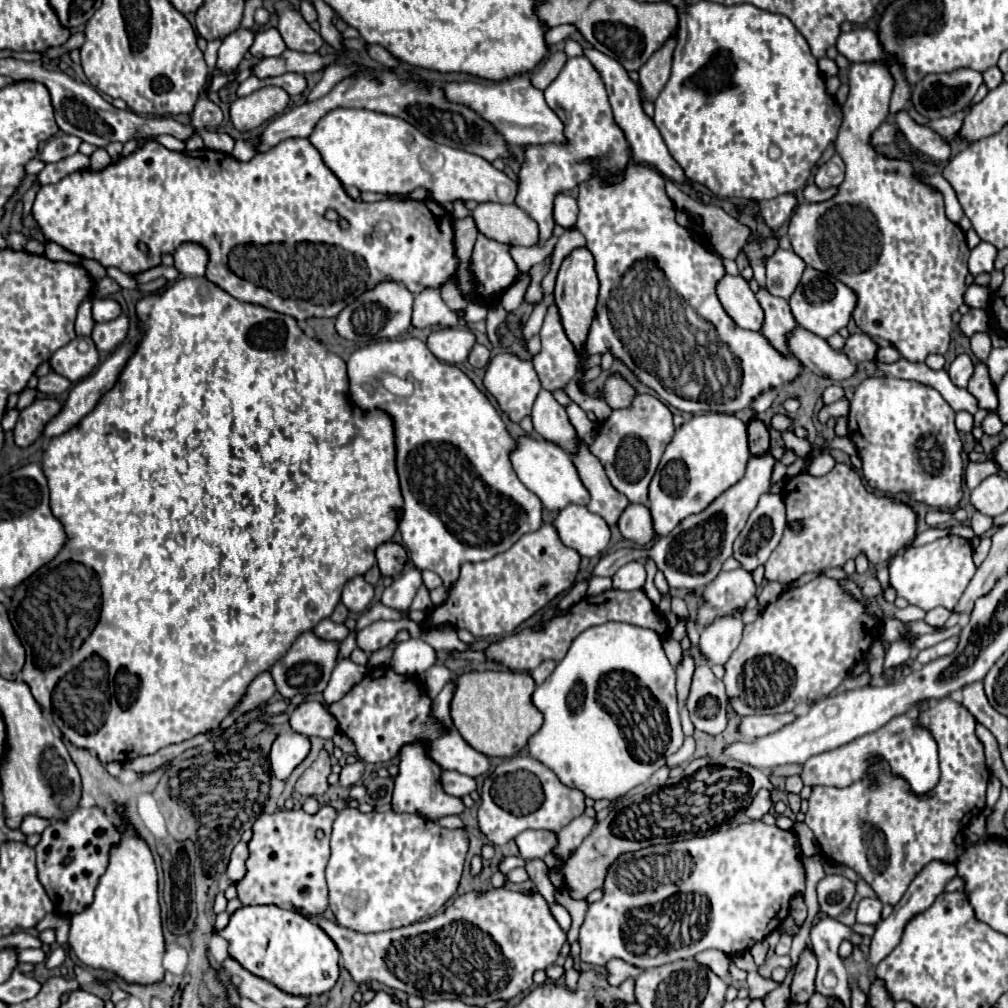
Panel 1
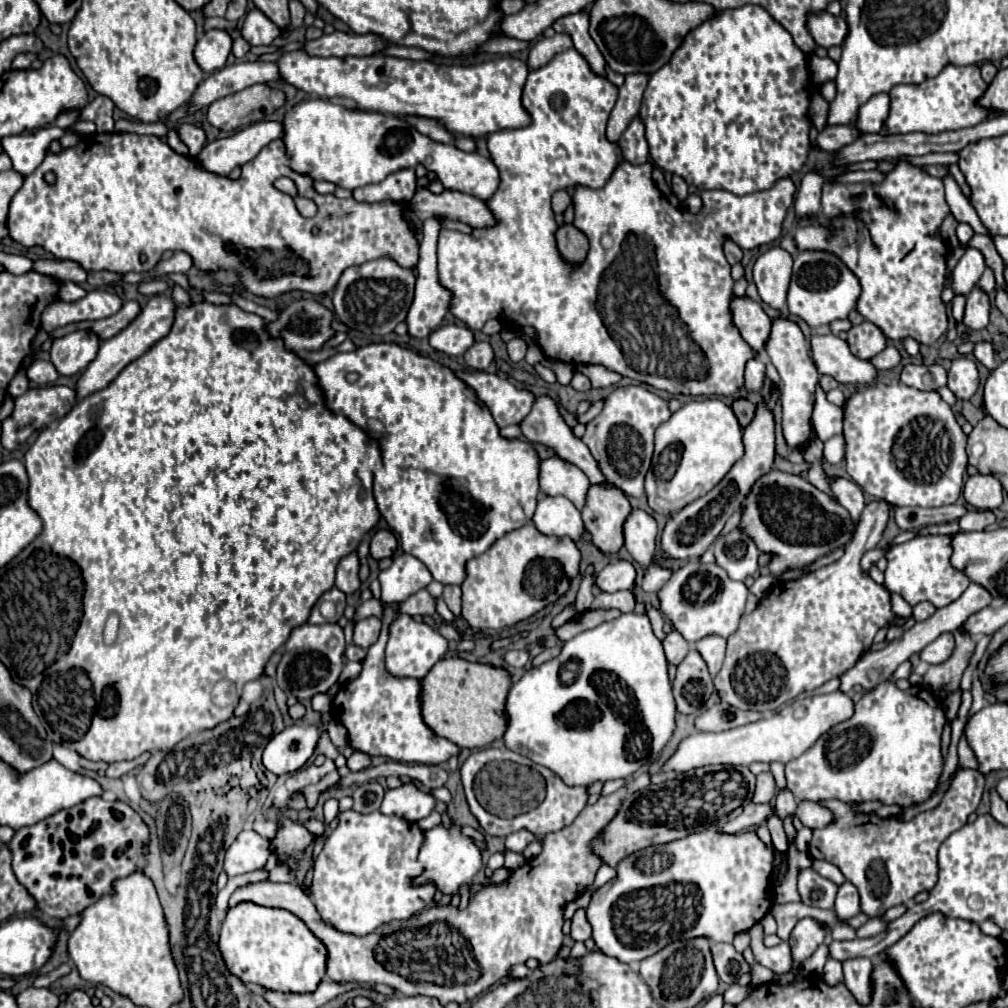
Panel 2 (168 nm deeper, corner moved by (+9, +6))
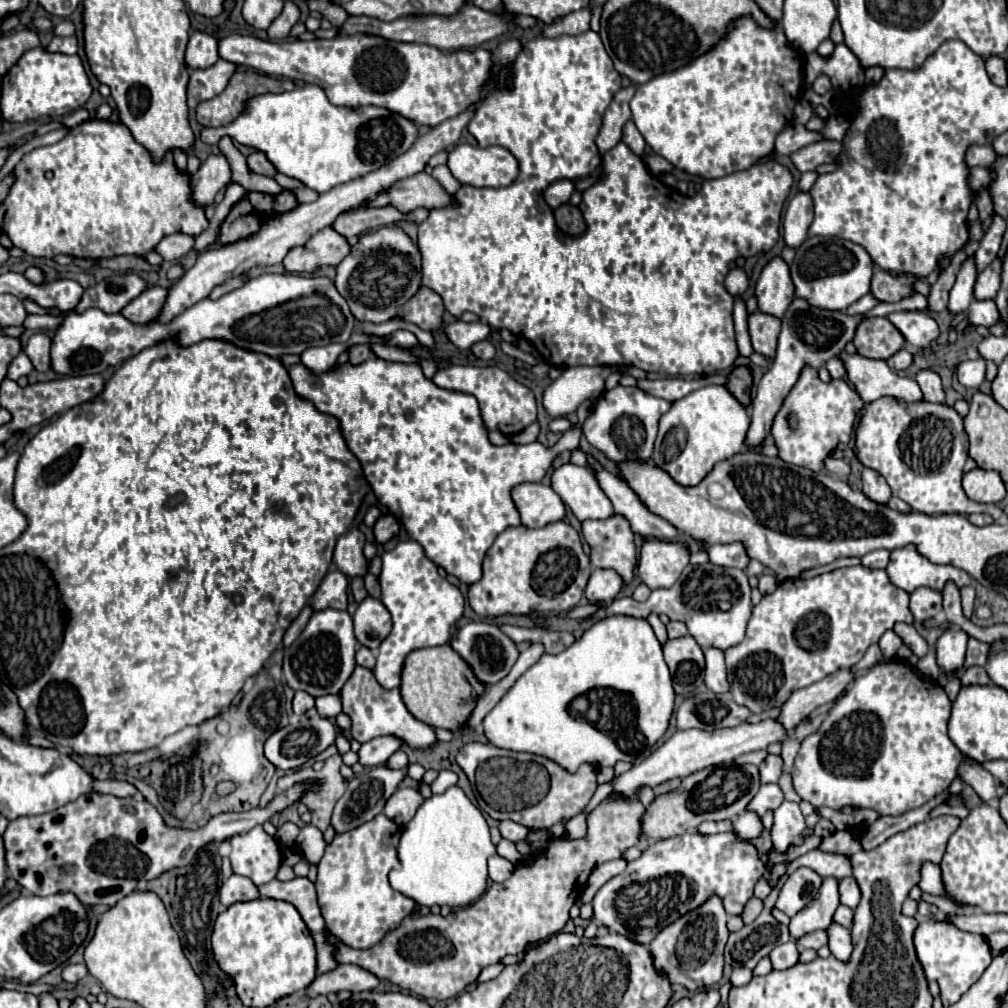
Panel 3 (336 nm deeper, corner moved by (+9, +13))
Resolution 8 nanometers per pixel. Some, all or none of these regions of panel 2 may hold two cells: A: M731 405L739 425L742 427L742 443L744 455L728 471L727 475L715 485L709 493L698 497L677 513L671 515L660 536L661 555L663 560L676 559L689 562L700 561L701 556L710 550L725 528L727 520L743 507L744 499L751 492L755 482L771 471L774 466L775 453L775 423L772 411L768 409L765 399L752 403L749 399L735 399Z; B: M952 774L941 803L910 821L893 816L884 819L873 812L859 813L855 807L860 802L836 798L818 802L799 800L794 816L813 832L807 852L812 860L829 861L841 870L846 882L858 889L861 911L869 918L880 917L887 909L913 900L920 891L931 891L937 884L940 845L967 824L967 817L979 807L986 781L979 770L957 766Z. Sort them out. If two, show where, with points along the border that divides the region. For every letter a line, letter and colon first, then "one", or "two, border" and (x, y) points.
A: two, border (757, 404), (754, 415), (744, 427), (744, 430)
B: two, border (817, 804), (825, 807), (832, 815), (832, 818), (825, 826), (812, 829)

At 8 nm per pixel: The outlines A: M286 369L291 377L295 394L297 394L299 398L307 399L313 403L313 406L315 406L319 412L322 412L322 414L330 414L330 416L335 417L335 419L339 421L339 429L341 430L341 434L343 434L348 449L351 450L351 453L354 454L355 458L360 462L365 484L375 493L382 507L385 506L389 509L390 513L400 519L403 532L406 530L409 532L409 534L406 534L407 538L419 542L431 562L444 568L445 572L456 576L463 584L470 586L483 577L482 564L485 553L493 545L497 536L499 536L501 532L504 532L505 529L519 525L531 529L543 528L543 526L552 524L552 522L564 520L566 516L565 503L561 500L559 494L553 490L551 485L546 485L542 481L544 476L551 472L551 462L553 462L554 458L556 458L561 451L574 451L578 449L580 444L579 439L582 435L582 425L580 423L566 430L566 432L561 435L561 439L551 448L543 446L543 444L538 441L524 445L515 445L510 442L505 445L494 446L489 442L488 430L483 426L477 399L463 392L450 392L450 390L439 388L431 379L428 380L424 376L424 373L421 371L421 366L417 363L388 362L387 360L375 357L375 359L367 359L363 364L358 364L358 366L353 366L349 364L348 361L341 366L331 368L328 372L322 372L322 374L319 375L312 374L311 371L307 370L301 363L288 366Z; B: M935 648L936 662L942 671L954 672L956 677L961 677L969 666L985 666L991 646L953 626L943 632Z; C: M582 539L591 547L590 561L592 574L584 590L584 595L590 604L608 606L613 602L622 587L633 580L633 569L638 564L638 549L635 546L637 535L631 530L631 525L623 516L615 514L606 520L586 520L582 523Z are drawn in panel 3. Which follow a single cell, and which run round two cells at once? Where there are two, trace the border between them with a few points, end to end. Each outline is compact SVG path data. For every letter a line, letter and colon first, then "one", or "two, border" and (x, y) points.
A: two, border (542, 482), (524, 481), (519, 483), (510, 492), (510, 498), (519, 514), (521, 524)
B: two, border (970, 637), (967, 641), (963, 664), (953, 671)
C: two, border (592, 569), (595, 567), (612, 569), (621, 578), (622, 586)

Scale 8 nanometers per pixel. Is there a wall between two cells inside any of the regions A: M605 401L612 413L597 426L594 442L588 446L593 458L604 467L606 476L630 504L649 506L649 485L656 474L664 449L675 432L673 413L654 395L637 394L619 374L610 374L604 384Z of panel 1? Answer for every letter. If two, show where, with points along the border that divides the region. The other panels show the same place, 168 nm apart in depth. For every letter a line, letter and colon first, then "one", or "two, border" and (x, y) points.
A: two, border (637, 394), (627, 406), (617, 407), (612, 410)

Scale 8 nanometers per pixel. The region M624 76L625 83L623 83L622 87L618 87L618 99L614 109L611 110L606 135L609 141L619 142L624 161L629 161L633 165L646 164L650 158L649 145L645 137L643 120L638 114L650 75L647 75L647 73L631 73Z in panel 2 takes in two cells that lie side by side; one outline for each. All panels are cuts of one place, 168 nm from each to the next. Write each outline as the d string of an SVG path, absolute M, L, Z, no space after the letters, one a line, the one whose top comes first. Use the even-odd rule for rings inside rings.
M631 73L624 76L625 83L618 87L618 99L607 122L606 135L612 142L621 138L631 120L639 114L650 77L647 73Z
M638 114L631 120L618 142L624 161L633 165L646 164L649 161L649 145L645 137L644 123Z

